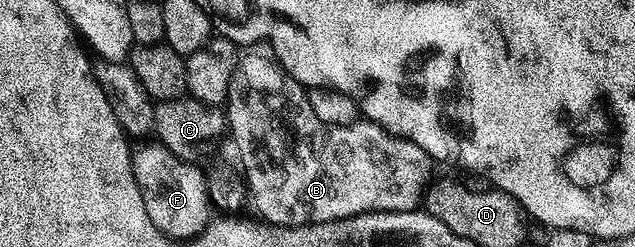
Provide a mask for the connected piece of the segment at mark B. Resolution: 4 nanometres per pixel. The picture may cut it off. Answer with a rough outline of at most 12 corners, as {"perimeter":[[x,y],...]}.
{"perimeter":[[270,54],[225,104],[258,218],[414,211],[433,160],[370,121],[325,125]]}

